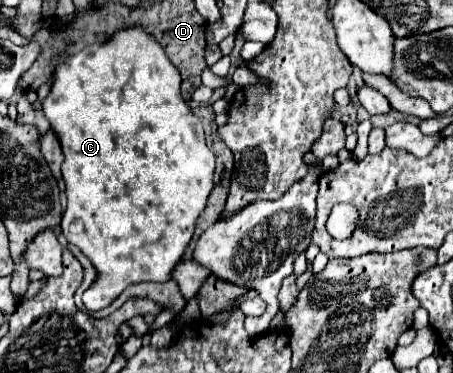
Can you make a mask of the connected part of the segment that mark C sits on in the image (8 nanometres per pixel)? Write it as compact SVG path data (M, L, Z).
M140 23L118 29L108 41L86 47L80 53L58 55L54 65L52 65L52 75L50 77L52 77L52 87L50 87L48 97L42 103L42 111L44 111L44 117L50 121L50 129L58 135L58 141L62 145L62 153L64 153L62 177L64 177L64 183L66 183L68 207L66 207L66 211L62 215L60 225L62 225L62 233L64 233L66 241L76 245L90 259L90 263L98 271L98 279L82 295L86 309L98 311L98 309L110 305L130 283L168 281L170 279L170 273L172 273L174 265L180 261L184 249L188 247L188 243L190 243L190 239L194 235L196 219L202 213L202 209L206 207L206 199L208 199L208 195L212 191L214 153L208 149L208 145L204 141L204 131L202 131L200 119L190 111L190 107L186 105L186 101L180 95L180 73L178 73L178 69L170 63L170 59L166 57L162 45L158 43L158 39L148 35L148 31Z

